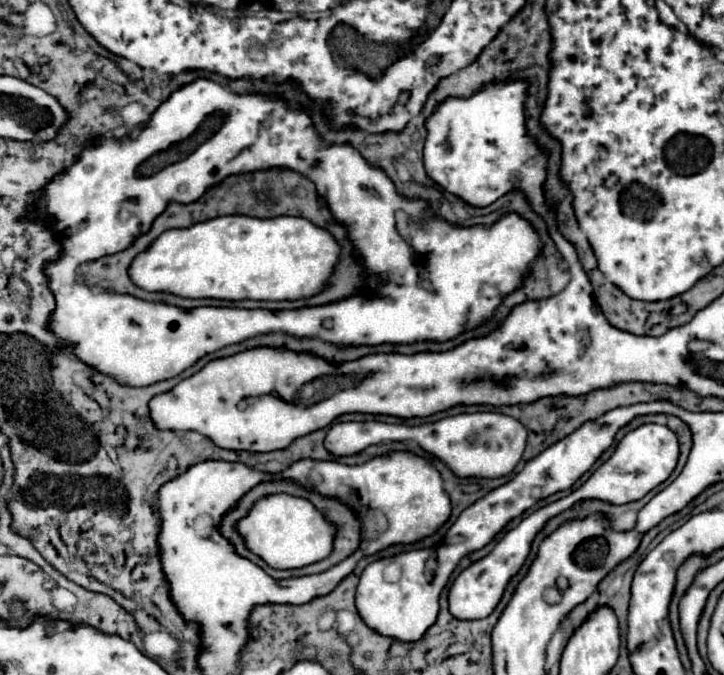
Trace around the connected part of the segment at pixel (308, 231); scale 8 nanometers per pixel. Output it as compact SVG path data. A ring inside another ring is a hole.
M220 216L184 230L166 230L146 252L142 252L142 256L136 256L130 266L130 278L144 290L162 290L180 294L184 298L222 298L229 301L244 298L255 301L298 300L312 296L326 286L338 254L340 248L334 238L326 230L302 218L278 216L262 220L252 216Z

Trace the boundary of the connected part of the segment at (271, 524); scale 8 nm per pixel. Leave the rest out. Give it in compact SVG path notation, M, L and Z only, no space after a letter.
M288 494L258 500L250 514L238 522L238 530L244 536L246 546L268 566L278 570L302 568L326 558L332 552L332 540L336 534L334 524L318 516L318 510L308 500Z

